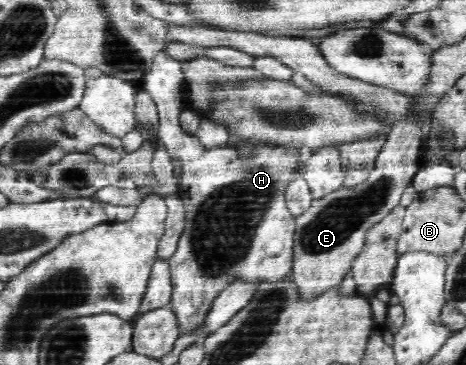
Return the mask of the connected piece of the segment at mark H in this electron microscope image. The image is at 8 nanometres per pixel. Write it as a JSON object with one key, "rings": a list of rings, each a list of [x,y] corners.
{"rings":[[[163,50],[154,57],[154,61],[152,61],[152,65],[150,69],[143,75],[142,79],[139,82],[140,88],[146,90],[150,96],[152,96],[152,100],[154,100],[154,104],[157,106],[157,115],[159,117],[159,137],[160,144],[163,145],[164,148],[167,149],[167,153],[170,156],[172,161],[178,160],[181,164],[181,171],[178,173],[180,177],[180,186],[179,192],[177,195],[181,195],[184,199],[185,205],[185,226],[184,231],[181,232],[180,241],[178,241],[177,251],[174,253],[169,259],[169,274],[171,275],[172,280],[172,297],[169,305],[173,309],[173,312],[176,314],[177,322],[179,323],[179,328],[181,332],[187,332],[189,329],[196,328],[197,325],[200,325],[201,321],[208,315],[210,308],[212,307],[214,299],[218,297],[218,294],[226,289],[227,285],[234,283],[235,281],[244,281],[244,282],[252,282],[260,280],[282,280],[284,277],[290,277],[293,273],[293,247],[294,247],[294,234],[295,234],[295,216],[290,213],[290,210],[287,208],[285,191],[288,185],[290,185],[290,181],[298,175],[298,171],[304,165],[302,161],[298,160],[297,153],[290,153],[287,148],[280,146],[279,149],[276,150],[260,150],[259,153],[256,153],[254,157],[250,159],[250,161],[238,161],[238,155],[235,150],[230,149],[230,146],[224,145],[223,147],[218,147],[212,150],[208,150],[208,148],[204,148],[200,144],[200,140],[198,137],[193,136],[192,138],[188,138],[188,136],[184,135],[182,131],[182,127],[179,123],[179,116],[183,112],[184,109],[184,100],[183,100],[183,86],[184,86],[184,72],[183,67],[181,66],[181,61],[177,59],[172,59],[167,53],[164,53]]]}

